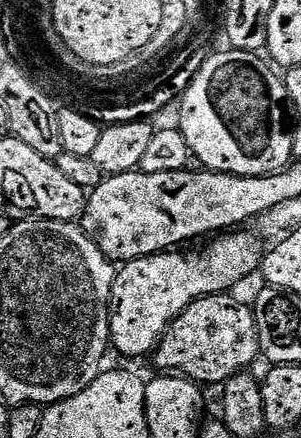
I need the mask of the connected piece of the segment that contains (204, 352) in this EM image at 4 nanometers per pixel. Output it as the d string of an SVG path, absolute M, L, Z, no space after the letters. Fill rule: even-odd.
M226 294L205 296L195 304L183 310L181 316L166 330L157 350L153 353L152 360L159 364L161 371L166 374L181 374L196 384L209 386L209 384L225 385L227 380L241 376L254 364L254 359L259 359L260 345L258 343L258 317L255 309L246 304L237 304Z

